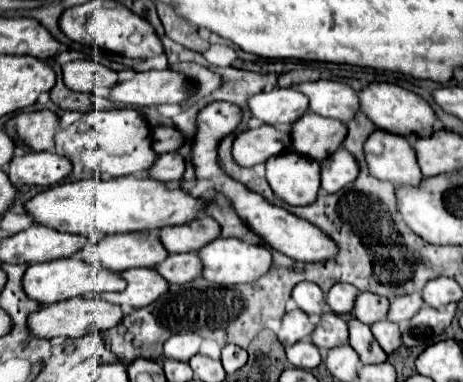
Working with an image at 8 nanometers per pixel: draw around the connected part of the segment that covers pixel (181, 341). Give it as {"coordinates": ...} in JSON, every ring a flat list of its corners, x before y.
{"coordinates":[[195,332,175,334,163,344,163,356,189,362,189,358,199,352,199,344,201,344,201,336,197,336]]}

